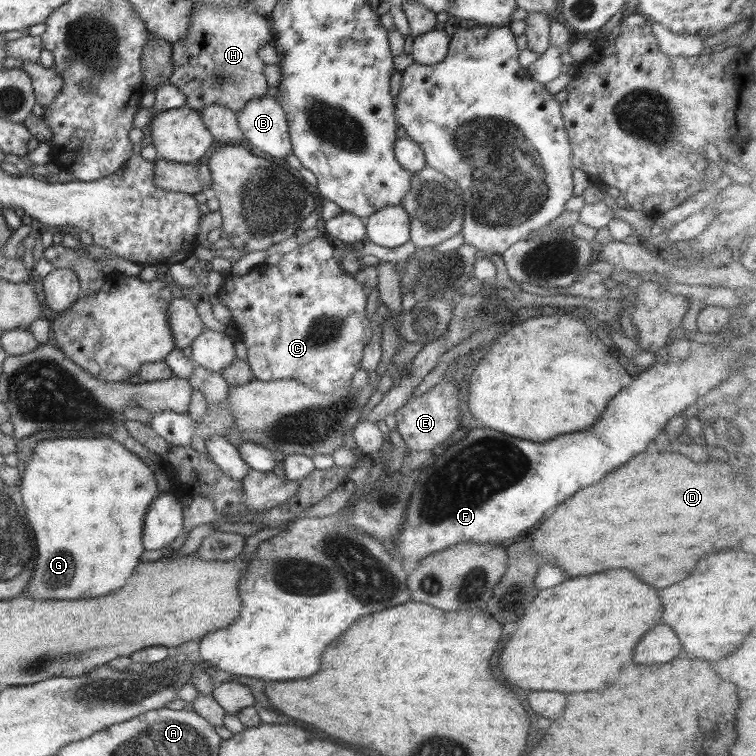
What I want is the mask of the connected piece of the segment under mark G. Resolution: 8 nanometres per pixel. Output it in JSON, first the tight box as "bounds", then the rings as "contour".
{"bounds":[17,438,183,600],"contour":[[[63,438],[63,440],[43,440],[39,442],[30,454],[29,461],[21,465],[20,479],[17,486],[20,489],[22,506],[25,506],[25,516],[29,520],[29,526],[33,530],[35,548],[37,548],[37,562],[33,568],[33,574],[24,586],[22,594],[31,600],[81,600],[81,598],[93,598],[93,596],[112,593],[121,588],[131,574],[131,570],[140,564],[140,555],[145,551],[155,551],[175,540],[181,534],[183,522],[183,506],[171,492],[160,492],[156,487],[153,472],[129,450],[112,438]]]}

